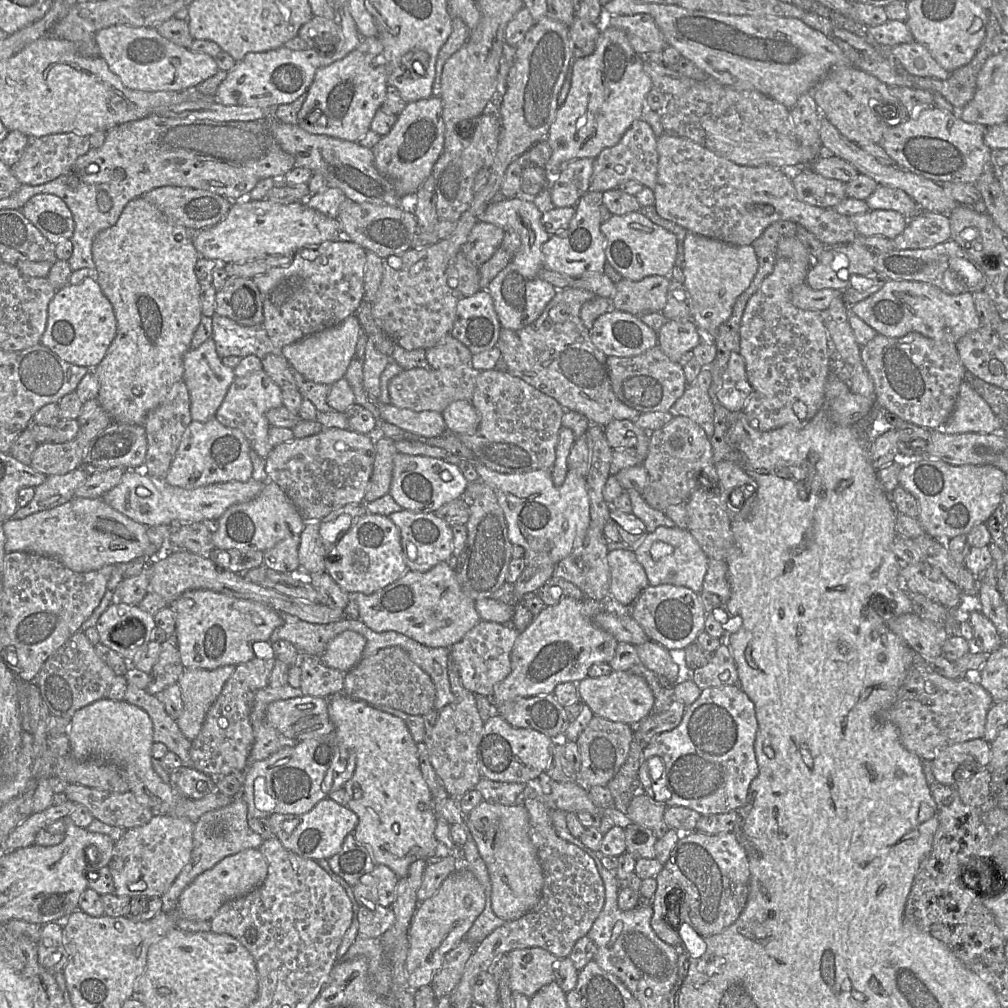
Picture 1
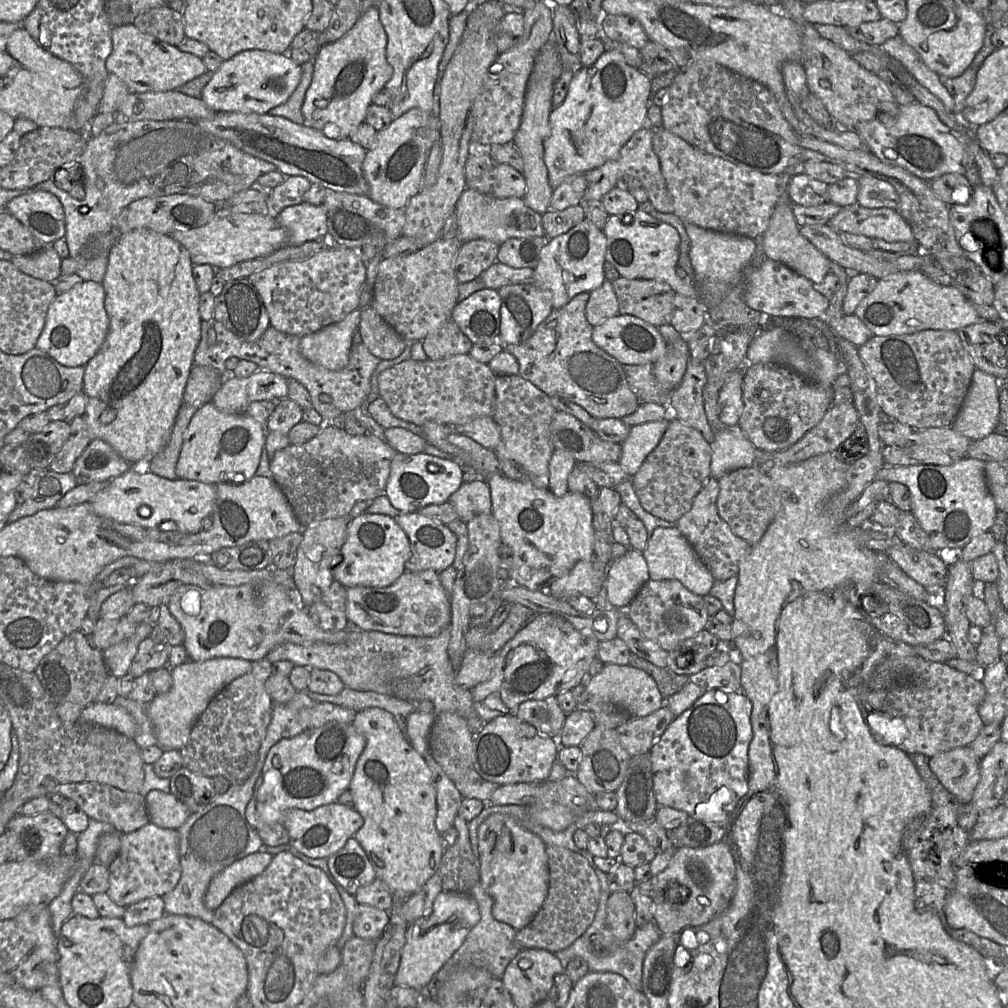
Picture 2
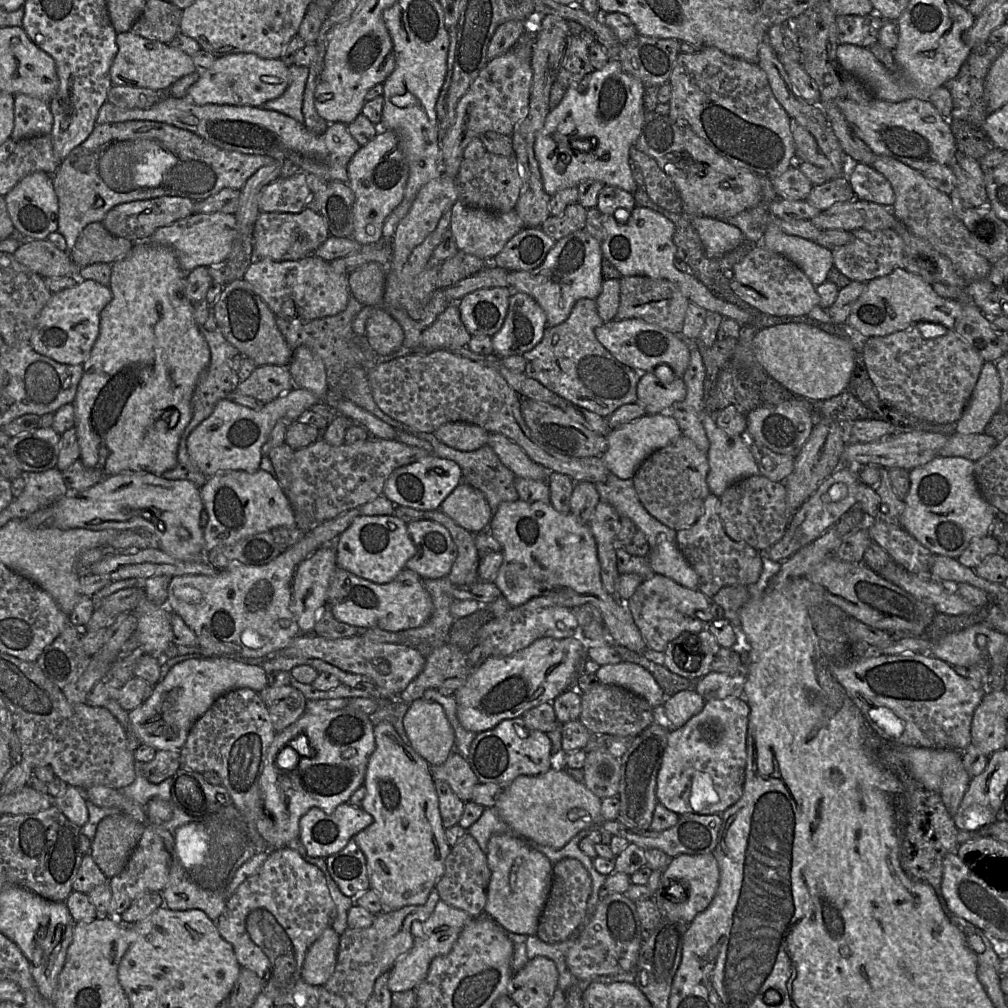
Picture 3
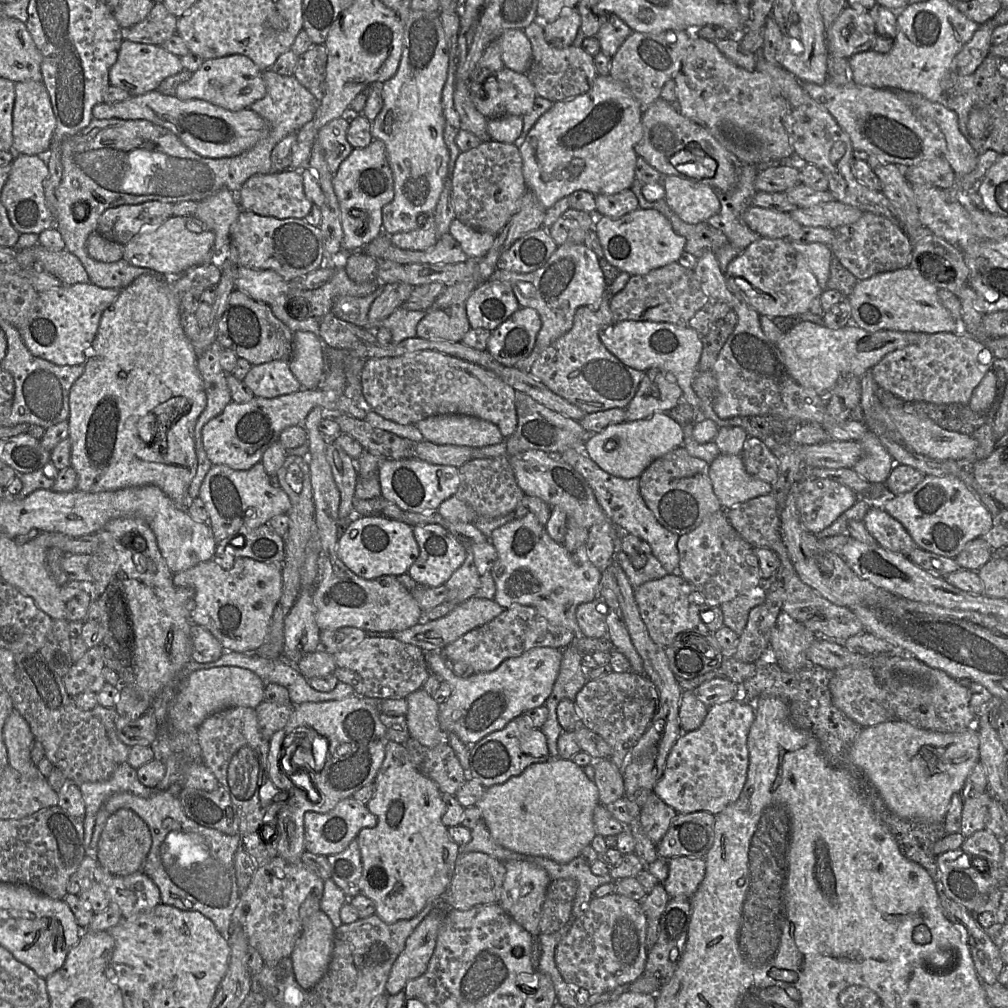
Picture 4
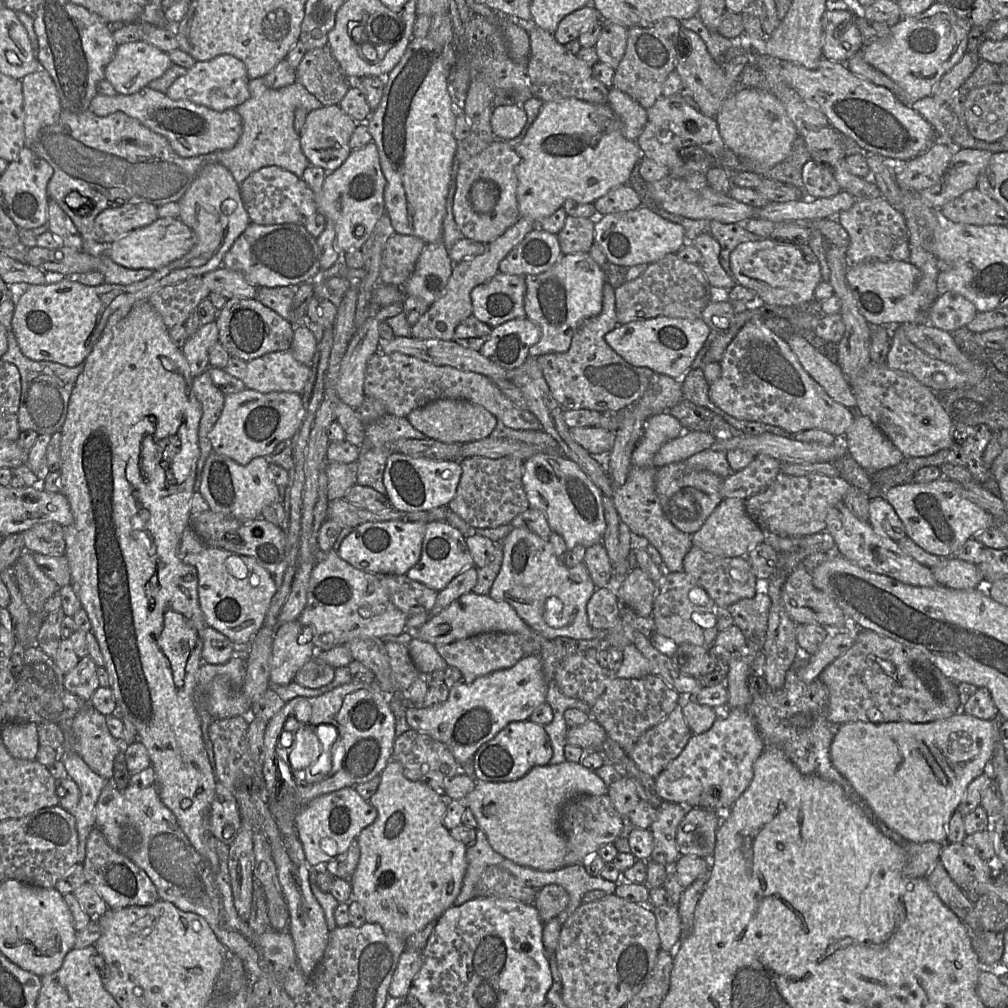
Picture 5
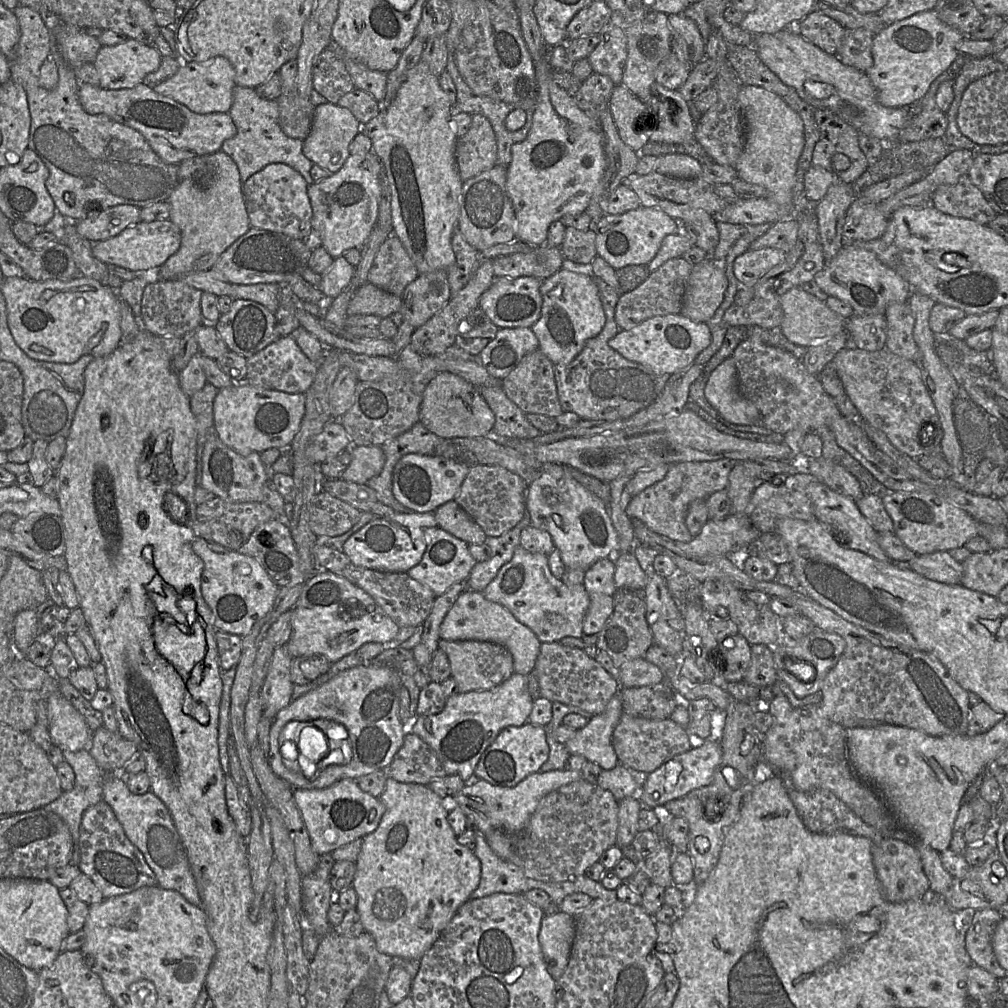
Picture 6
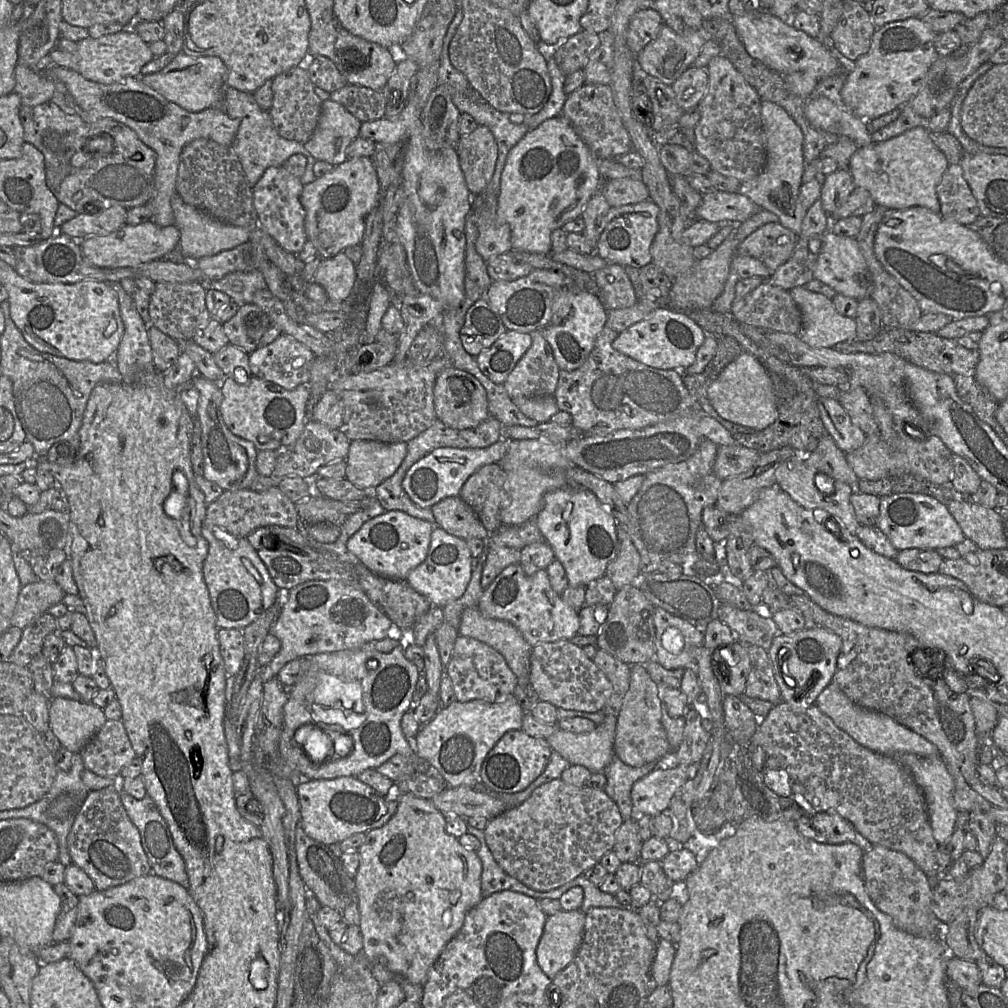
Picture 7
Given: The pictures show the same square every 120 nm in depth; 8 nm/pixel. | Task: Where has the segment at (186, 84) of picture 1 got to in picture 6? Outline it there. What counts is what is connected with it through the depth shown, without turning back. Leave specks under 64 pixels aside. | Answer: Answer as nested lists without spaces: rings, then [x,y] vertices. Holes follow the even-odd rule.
[[[128,38],[114,46],[102,46],[94,61],[95,69],[100,76],[100,87],[104,89],[133,88],[142,83],[145,76],[158,69],[161,64],[160,53],[146,43]]]

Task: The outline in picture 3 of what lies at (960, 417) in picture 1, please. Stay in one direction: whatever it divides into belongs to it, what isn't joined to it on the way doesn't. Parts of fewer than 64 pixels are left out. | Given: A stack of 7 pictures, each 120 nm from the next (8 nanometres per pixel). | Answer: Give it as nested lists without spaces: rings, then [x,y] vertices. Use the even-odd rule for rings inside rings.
[[[985,362],[972,396],[956,422],[956,433],[983,433],[1001,404],[1001,380],[996,362]]]

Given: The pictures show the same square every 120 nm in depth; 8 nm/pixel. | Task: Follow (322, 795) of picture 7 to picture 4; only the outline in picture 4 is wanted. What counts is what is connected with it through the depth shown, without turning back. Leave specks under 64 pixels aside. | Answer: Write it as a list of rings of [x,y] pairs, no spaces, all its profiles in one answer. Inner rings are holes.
[[[353,797],[341,800],[325,814],[308,811],[304,814],[305,850],[326,857],[341,853],[357,838],[362,829],[374,828],[377,823],[377,817],[369,811],[367,806]]]

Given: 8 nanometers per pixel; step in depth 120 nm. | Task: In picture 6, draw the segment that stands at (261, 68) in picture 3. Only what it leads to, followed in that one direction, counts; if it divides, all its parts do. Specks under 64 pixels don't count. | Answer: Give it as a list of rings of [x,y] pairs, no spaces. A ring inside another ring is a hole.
[[[216,56],[204,62],[182,63],[176,74],[156,85],[153,90],[160,95],[173,98],[195,113],[209,114],[229,112],[235,86],[235,70],[232,64],[227,58]]]

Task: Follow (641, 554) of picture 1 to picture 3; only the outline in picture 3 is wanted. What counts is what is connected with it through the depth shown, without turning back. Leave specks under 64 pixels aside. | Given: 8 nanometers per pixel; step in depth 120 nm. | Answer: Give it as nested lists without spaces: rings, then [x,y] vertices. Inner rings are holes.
[[[659,535],[658,544],[648,554],[653,573],[662,574],[680,585],[698,589],[698,576],[688,563],[682,552],[678,549],[676,542]]]

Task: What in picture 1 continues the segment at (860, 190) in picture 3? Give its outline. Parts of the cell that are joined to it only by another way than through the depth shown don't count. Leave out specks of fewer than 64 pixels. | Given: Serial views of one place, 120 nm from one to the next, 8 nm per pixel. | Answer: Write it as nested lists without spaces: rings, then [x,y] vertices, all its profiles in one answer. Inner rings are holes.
[[[879,184],[865,200],[870,210],[894,210],[911,219],[921,209],[904,191]]]

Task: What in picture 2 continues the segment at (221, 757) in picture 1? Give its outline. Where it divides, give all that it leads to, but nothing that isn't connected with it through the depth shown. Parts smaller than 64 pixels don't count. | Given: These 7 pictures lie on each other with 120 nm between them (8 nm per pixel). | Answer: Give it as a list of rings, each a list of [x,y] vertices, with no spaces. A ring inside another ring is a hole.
[[[266,658],[252,661],[249,673],[233,680],[211,699],[192,727],[188,742],[180,749],[183,767],[207,777],[224,776],[232,784],[243,783],[251,776],[257,763],[259,748],[272,718],[274,702],[265,687],[266,680],[273,673],[272,667],[273,664]]]

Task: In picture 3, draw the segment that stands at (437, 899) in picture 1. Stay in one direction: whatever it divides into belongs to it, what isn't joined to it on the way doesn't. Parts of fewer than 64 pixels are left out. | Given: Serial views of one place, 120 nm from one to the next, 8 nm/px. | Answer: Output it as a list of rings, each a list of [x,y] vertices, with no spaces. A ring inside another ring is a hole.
[[[439,900],[434,911],[414,930],[414,942],[410,950],[400,957],[389,972],[388,987],[392,993],[415,989],[428,975],[432,960],[448,954],[461,931],[472,917],[463,910]]]

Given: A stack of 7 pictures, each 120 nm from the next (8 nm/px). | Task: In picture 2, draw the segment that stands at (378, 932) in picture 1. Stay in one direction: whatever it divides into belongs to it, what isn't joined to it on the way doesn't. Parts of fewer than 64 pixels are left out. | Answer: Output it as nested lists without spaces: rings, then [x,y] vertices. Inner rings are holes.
[[[358,904],[353,921],[353,933],[363,939],[377,940],[382,935],[389,920],[389,911]]]

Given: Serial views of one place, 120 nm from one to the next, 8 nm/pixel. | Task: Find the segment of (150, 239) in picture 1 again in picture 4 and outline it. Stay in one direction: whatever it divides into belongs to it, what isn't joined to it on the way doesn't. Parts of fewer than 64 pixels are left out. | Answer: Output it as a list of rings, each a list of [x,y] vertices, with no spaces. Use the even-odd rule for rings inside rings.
[[[152,273],[139,276],[128,287],[120,290],[117,300],[102,314],[97,334],[88,352],[87,361],[84,363],[84,372],[70,390],[68,438],[71,441],[70,466],[76,471],[78,478],[75,490],[101,492],[153,484],[161,488],[178,506],[188,509],[190,498],[187,491],[197,470],[194,429],[199,416],[206,407],[207,397],[198,370],[198,357],[192,341],[188,339],[182,329],[180,315],[177,298],[171,291],[171,278],[160,278]]]

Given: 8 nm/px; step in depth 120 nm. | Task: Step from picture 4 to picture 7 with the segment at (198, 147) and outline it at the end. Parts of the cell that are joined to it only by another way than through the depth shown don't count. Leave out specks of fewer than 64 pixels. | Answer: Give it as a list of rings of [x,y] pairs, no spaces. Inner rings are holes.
[[[51,64],[48,73],[67,87],[81,109],[94,116],[111,118],[125,124],[156,152],[155,189],[149,203],[153,210],[152,221],[161,227],[175,225],[171,199],[177,193],[178,166],[184,146],[199,138],[232,146],[238,132],[239,120],[231,118],[224,110],[207,108],[200,112],[187,111],[144,84],[140,77],[125,77],[119,82],[106,85],[87,80],[78,72],[57,65]]]

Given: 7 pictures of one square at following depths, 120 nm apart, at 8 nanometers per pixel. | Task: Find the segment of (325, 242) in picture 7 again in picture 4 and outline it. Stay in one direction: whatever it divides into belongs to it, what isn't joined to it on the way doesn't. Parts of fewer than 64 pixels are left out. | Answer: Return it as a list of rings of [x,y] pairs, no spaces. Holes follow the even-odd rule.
[[[373,139],[365,148],[353,149],[333,174],[333,189],[343,230],[341,251],[361,250],[382,232],[382,208],[394,198],[393,174],[384,143]],[[361,228],[363,233],[360,234],[358,230]]]

